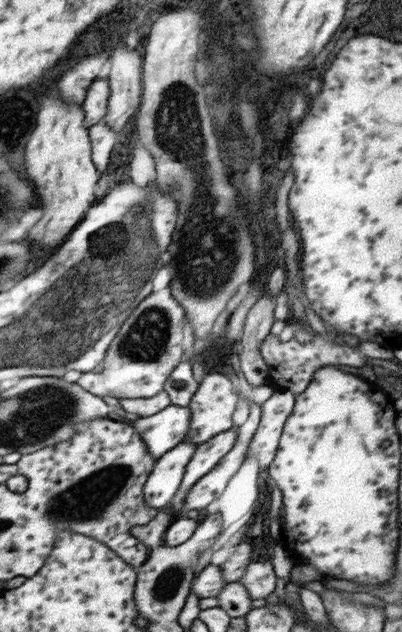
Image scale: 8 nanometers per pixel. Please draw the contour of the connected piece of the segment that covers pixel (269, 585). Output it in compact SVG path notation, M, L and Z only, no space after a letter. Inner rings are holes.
M271 561L252 562L247 567L240 583L249 590L253 600L267 598L277 588L277 576L275 576L273 564L271 564Z

